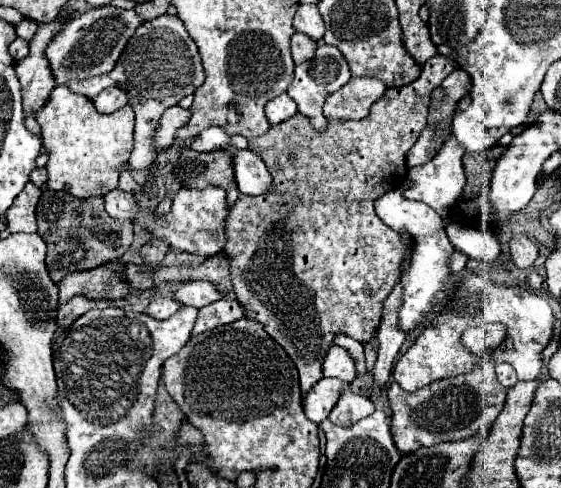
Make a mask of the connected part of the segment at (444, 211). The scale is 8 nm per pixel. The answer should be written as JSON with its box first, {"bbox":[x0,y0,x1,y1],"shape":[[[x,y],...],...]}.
{"bbox":[403,135,465,217],"shape":[[[451,135],[441,153],[437,153],[429,163],[421,165],[421,167],[415,167],[415,169],[409,169],[411,175],[415,175],[415,181],[417,185],[413,189],[405,189],[403,191],[403,197],[409,197],[409,199],[417,199],[417,201],[425,201],[429,205],[433,205],[433,211],[437,211],[441,217],[449,215],[449,207],[461,197],[463,193],[463,187],[465,187],[465,173],[463,173],[463,167],[461,167],[461,157],[463,157],[465,149],[457,143],[457,139]]]}

